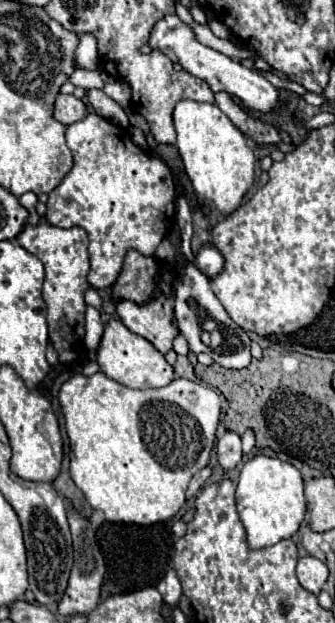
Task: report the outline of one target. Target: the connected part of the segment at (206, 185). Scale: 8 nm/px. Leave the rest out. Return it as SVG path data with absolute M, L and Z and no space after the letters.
M182 100L176 104L174 126L178 134L176 148L196 194L206 202L212 202L220 210L220 214L232 214L254 184L256 158L244 134L216 104L194 100Z

